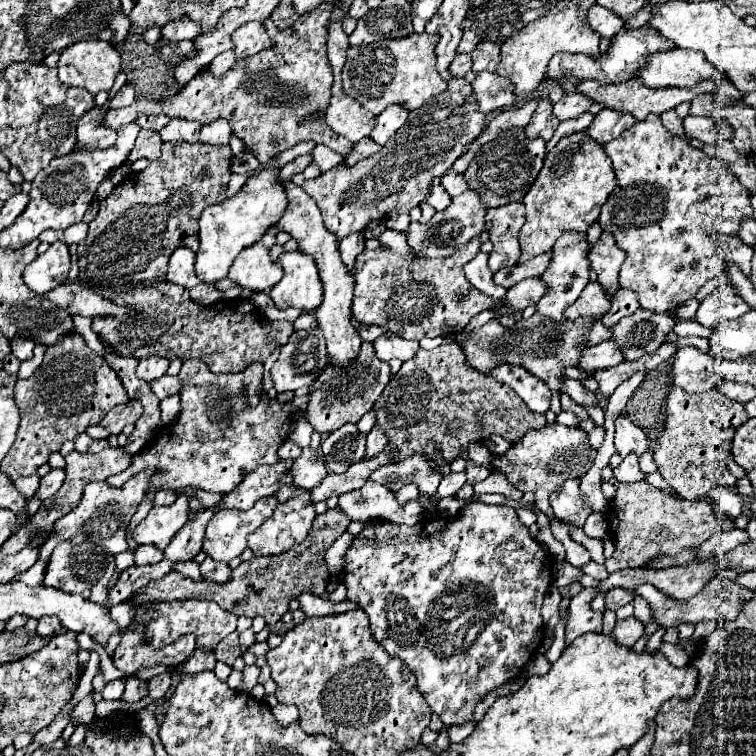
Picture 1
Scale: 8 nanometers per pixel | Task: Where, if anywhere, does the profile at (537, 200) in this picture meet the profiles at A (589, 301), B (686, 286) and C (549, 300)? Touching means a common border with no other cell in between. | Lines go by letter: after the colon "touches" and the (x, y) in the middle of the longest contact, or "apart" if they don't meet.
A: apart
B: touches (615, 180)
C: touches (563, 234)

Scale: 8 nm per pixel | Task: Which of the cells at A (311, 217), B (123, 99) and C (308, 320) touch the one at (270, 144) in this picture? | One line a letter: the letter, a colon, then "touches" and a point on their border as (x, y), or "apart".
A: apart
B: touches (123, 107)
C: apart

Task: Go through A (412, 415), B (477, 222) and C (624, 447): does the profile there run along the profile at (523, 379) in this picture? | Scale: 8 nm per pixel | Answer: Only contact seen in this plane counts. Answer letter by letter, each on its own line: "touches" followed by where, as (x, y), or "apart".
A: touches (516, 393)
B: apart
C: apart

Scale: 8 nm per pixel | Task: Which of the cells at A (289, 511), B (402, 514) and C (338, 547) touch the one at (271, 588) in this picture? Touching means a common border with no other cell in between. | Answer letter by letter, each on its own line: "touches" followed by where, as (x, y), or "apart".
A: touches (291, 547)
B: touches (344, 513)
C: touches (326, 552)

